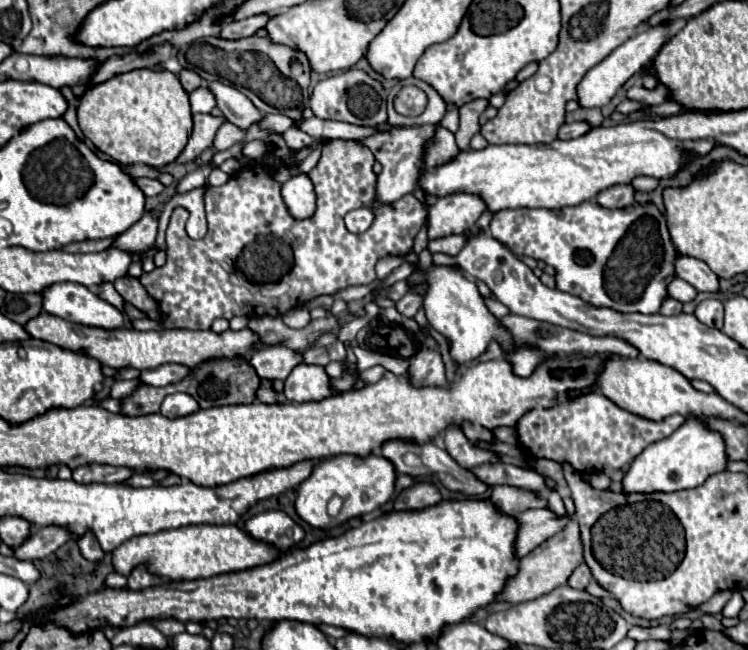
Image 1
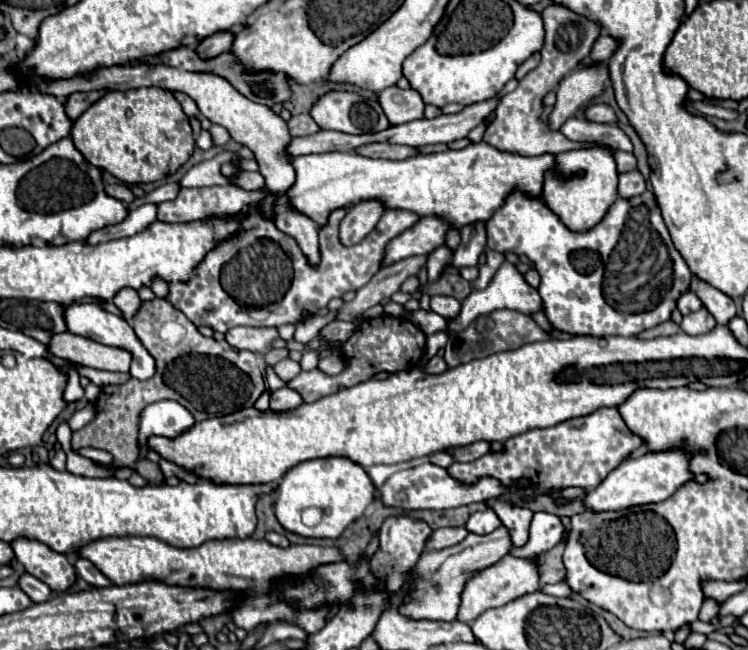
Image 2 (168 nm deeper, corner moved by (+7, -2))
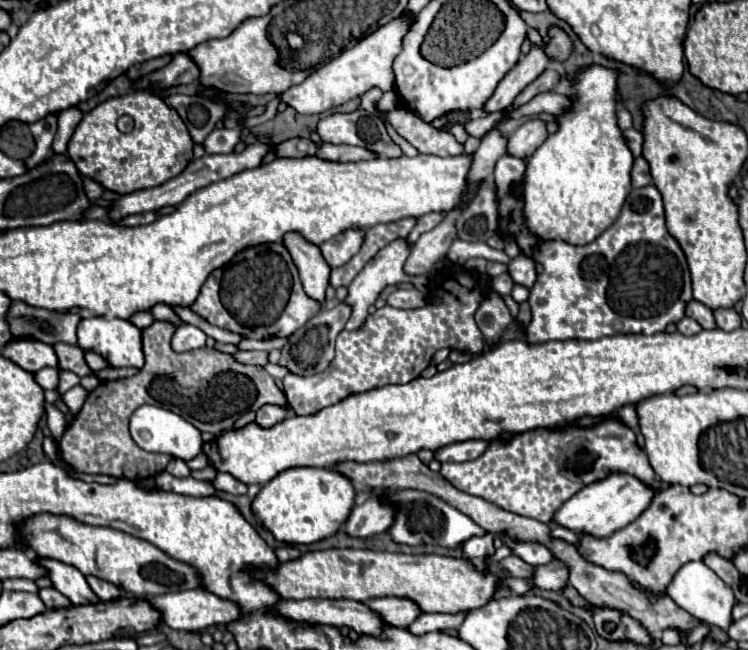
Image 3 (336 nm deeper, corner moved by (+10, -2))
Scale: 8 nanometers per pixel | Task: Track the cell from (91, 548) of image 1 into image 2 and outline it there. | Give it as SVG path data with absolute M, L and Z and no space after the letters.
M77 556L77 558L75 558L75 570L77 570L77 574L79 574L85 582L89 582L89 584L95 586L95 588L103 588L103 586L109 586L109 584L111 584L111 580L105 578L105 576L95 568L95 564L93 564L91 560L83 558L83 556Z

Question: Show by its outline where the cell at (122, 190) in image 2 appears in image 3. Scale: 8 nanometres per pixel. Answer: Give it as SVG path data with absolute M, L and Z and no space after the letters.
M84 178L84 192L86 192L86 196L88 196L90 200L98 200L98 198L102 196L104 188L102 188L98 182L94 182L94 180L90 180L90 178Z

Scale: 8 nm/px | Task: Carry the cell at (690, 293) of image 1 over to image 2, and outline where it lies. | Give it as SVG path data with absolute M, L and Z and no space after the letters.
M683 292L677 300L677 310L685 316L689 312L695 312L697 308L703 308L703 302L693 292Z

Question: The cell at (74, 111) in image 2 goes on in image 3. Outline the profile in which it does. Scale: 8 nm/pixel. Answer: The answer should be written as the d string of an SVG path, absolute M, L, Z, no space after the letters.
M68 108L66 112L58 114L58 132L52 144L52 154L66 154L66 144L80 120L82 120L82 112L78 108Z

